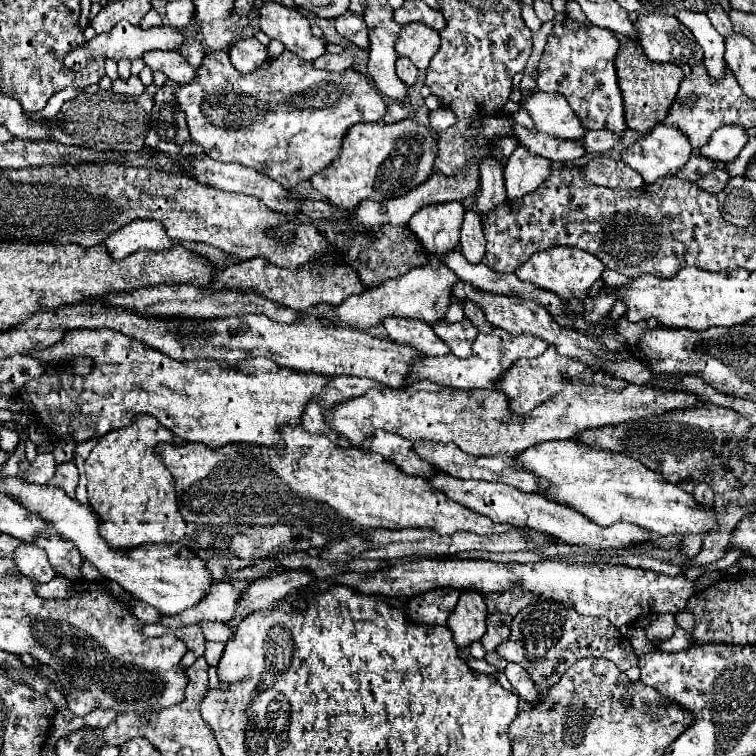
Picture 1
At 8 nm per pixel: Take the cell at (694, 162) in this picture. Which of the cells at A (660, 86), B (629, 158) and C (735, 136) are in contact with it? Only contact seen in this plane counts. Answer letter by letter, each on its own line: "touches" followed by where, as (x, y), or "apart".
A: apart
B: touches (684, 164)
C: touches (708, 159)

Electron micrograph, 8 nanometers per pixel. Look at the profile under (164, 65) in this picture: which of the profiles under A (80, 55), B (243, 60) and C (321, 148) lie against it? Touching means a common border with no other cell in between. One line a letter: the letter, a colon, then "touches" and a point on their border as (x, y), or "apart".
A: touches (159, 50)
B: apart
C: touches (189, 81)

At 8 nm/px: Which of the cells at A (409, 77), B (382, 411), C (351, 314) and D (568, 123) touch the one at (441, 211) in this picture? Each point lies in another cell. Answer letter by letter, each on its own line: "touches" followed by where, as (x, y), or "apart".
A: apart
B: apart
C: touches (436, 253)
D: apart

